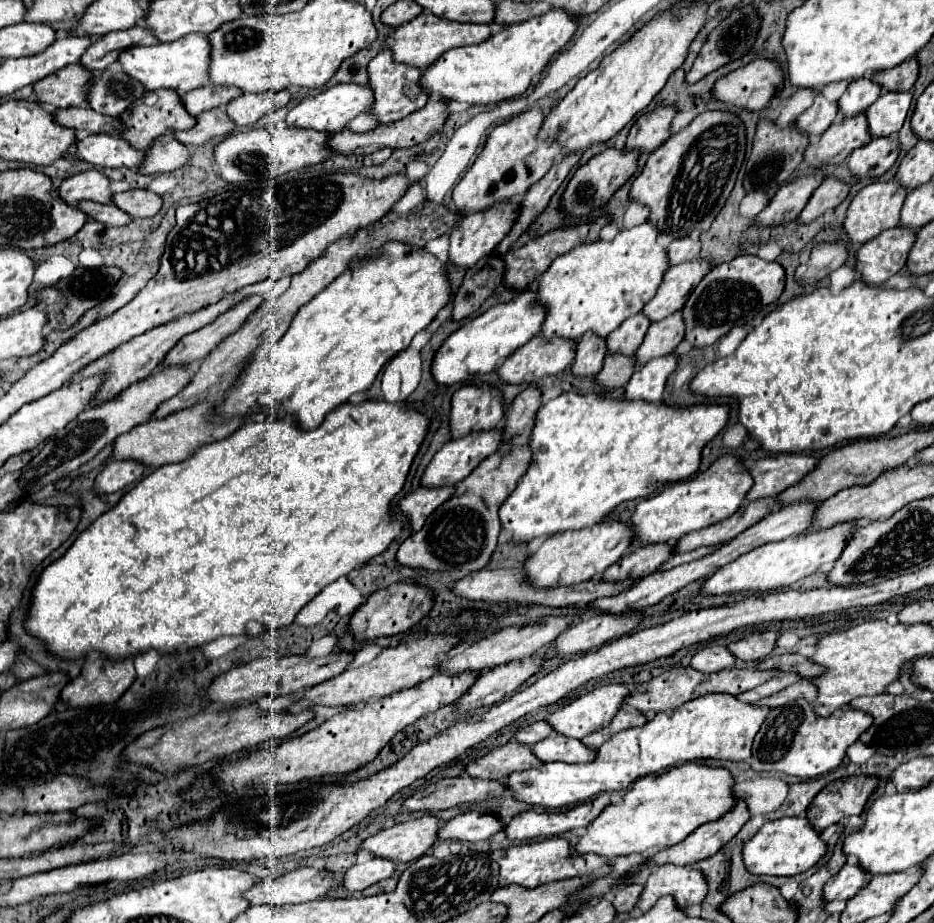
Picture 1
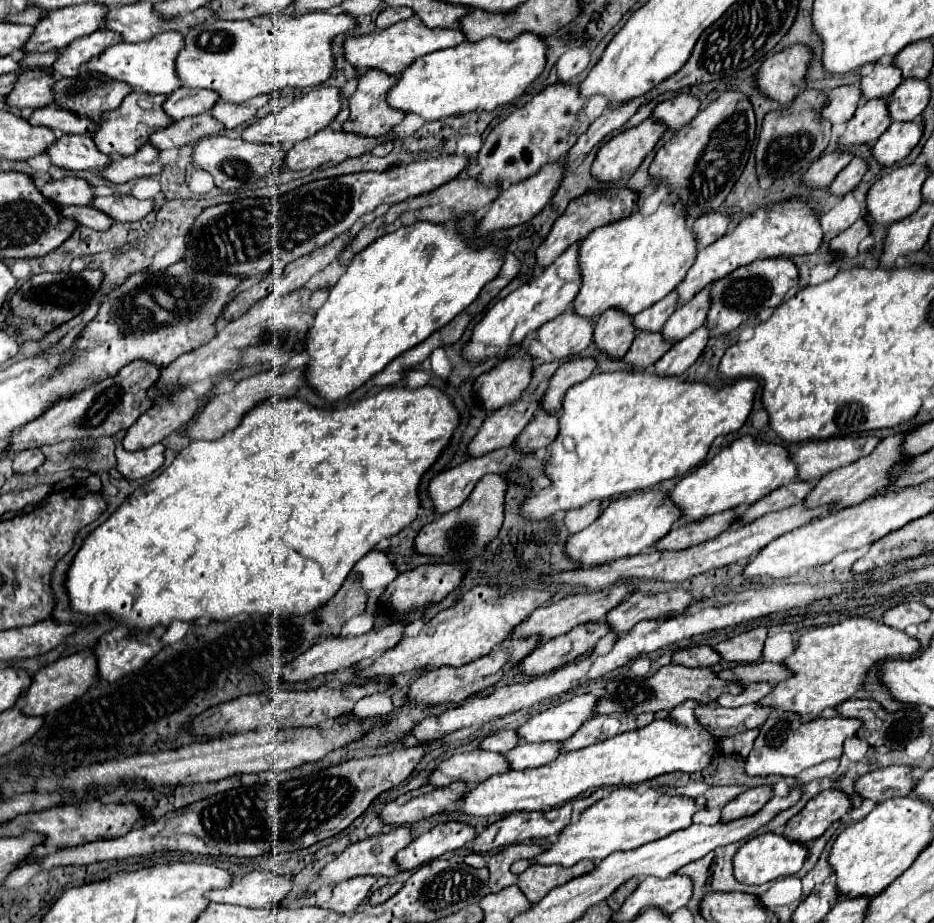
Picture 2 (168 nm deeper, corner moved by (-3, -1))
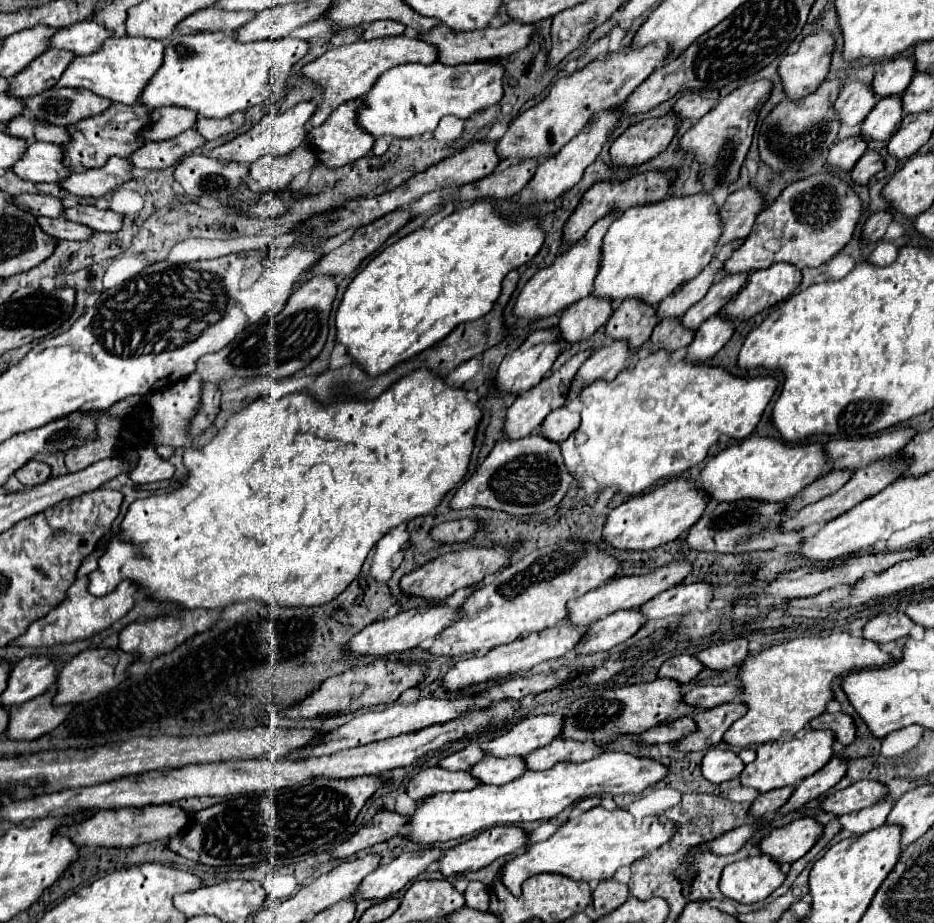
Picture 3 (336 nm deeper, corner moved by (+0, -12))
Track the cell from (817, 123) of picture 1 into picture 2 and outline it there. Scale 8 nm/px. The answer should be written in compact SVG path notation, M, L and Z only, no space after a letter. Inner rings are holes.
M840 86L830 92L830 100L822 110L822 118L832 124L848 122L860 104L860 88L858 86Z

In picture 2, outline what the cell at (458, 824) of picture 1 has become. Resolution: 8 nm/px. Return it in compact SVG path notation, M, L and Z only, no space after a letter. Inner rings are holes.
M444 822L432 830L416 836L406 848L396 854L396 866L400 870L416 870L426 862L440 858L446 852L464 848L468 840L474 840L476 832L468 824Z

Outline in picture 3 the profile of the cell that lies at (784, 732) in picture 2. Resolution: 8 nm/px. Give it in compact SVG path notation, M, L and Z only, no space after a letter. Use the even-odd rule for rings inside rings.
M807 731L801 739L793 737L789 741L769 741L765 745L759 745L757 759L745 765L745 769L739 775L741 785L753 787L759 793L787 785L797 785L801 779L817 773L829 763L829 759L833 757L833 743L835 743L833 731Z

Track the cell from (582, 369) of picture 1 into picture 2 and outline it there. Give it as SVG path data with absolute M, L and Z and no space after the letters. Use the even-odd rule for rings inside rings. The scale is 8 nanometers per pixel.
M604 312L594 328L594 342L598 348L618 358L628 352L634 336L636 328L632 324L632 316L620 316L620 312Z

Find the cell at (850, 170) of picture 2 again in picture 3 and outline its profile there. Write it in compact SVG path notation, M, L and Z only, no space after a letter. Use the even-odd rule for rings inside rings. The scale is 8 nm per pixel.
M867 151L867 153L855 163L855 167L853 167L853 171L851 171L851 181L853 181L855 185L867 185L869 179L871 179L875 173L879 173L881 169L883 169L881 157L879 157L877 153L873 153L873 151Z

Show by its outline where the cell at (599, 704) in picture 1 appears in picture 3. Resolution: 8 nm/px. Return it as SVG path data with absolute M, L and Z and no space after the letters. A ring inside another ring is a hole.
M531 715L523 721L519 721L517 725L513 725L505 735L495 737L491 743L485 743L483 749L485 753L493 753L495 757L523 757L533 753L535 749L541 749L545 745L549 745L551 741L559 739L565 727L565 717L563 715Z

